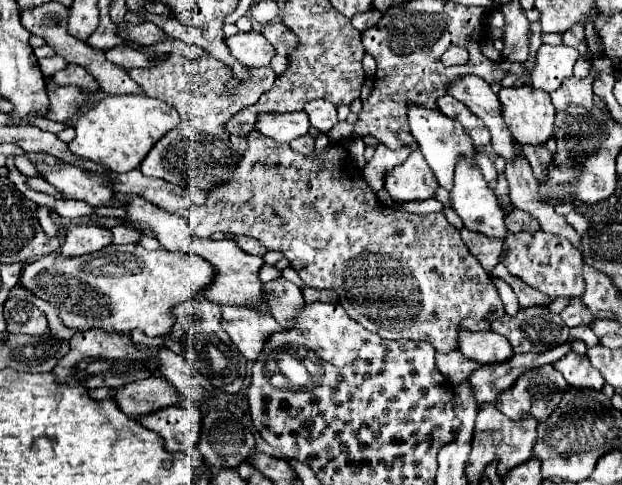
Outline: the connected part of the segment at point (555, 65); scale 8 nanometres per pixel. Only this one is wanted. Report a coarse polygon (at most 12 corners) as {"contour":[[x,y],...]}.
{"contour":[[541,45],[531,87],[551,93],[573,75],[579,53]]}

